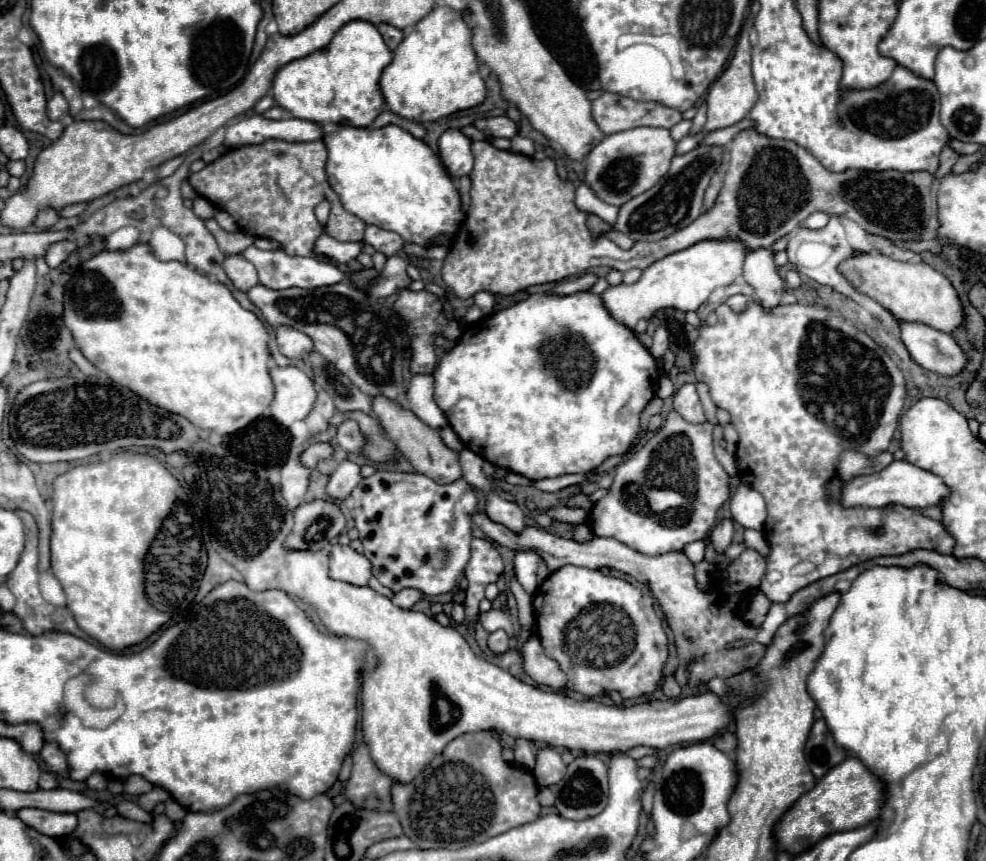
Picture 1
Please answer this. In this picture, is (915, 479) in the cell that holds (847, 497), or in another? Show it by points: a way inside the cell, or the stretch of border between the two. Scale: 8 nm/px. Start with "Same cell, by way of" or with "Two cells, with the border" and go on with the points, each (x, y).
Same cell, by way of (893, 483)

